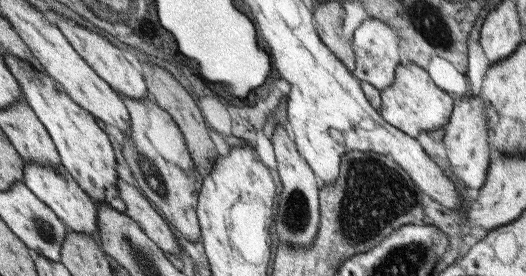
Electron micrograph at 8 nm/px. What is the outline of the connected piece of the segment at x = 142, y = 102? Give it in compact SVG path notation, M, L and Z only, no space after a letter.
M124 96L122 98L128 108L130 133L126 136L126 144L121 147L121 152L133 175L135 185L138 185L142 194L161 210L162 217L173 225L176 232L180 232L188 241L195 242L201 234L201 231L198 231L199 223L196 223L196 195L198 195L198 189L201 189L200 175L198 175L199 171L194 169L193 161L185 146L184 135L173 118L153 99L132 99Z

